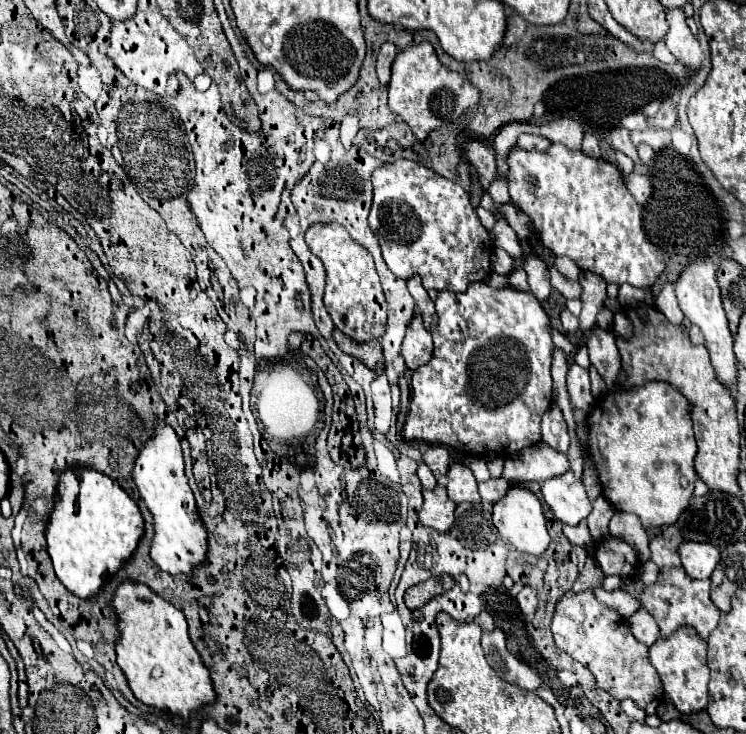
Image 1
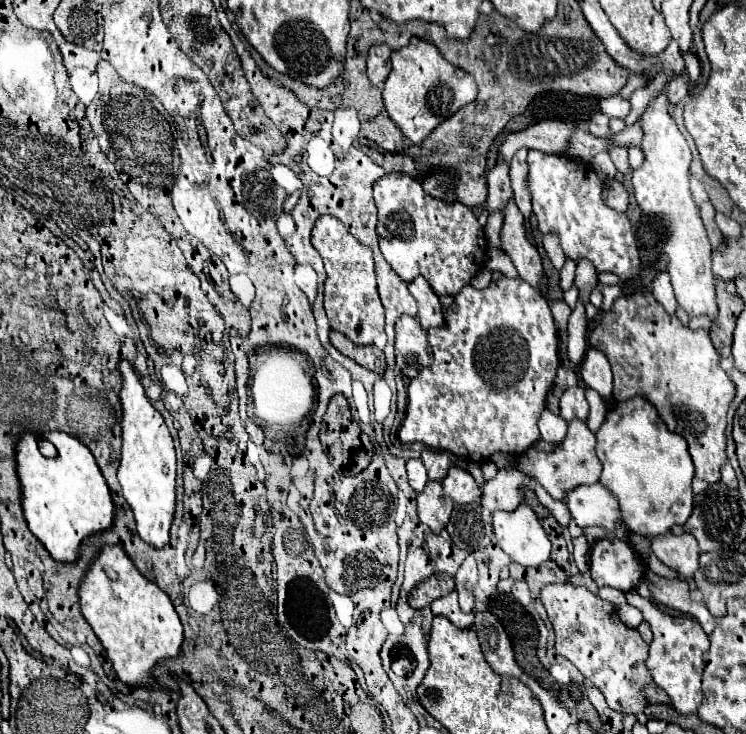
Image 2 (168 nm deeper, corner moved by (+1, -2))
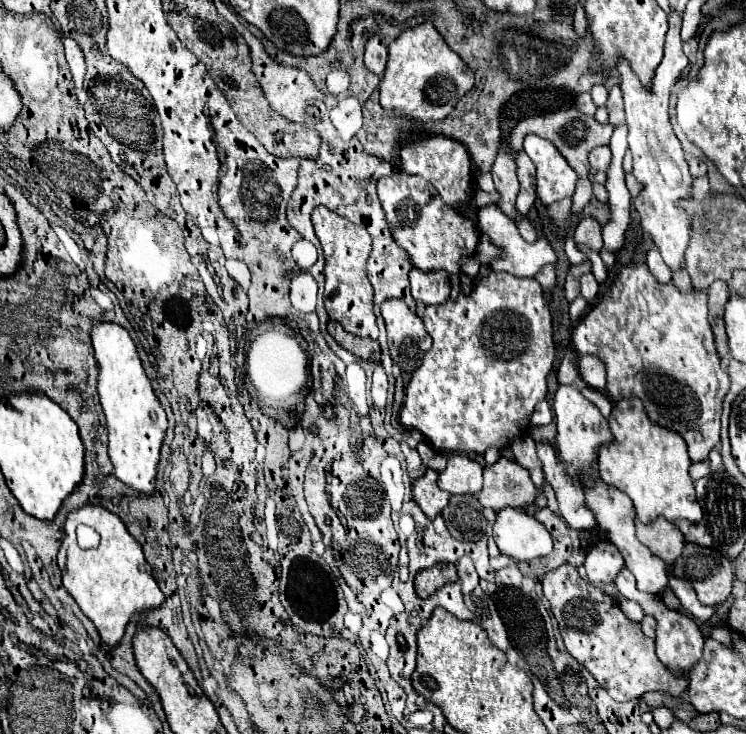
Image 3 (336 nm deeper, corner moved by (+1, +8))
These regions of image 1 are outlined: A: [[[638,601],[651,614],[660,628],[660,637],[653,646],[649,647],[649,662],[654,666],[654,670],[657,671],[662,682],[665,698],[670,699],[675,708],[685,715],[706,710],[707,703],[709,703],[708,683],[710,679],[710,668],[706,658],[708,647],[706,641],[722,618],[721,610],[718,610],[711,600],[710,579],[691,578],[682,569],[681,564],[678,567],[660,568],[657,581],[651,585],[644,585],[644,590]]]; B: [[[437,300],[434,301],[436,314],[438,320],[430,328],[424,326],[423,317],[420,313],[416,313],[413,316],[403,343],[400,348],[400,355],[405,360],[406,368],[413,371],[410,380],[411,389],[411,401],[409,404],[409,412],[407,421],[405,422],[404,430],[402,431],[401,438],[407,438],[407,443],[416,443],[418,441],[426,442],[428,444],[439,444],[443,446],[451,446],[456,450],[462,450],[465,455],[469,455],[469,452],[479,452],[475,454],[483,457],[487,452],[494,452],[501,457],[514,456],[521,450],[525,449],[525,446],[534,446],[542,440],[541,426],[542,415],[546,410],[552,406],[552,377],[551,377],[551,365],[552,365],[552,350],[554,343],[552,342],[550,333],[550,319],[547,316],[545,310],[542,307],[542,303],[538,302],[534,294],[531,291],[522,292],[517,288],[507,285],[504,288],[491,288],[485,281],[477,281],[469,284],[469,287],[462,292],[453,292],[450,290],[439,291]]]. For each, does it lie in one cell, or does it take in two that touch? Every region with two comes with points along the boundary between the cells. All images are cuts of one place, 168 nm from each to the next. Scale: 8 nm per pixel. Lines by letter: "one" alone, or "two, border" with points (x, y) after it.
A: two, border (660, 637), (668, 636), (680, 627), (687, 626), (705, 641)
B: two, border (428, 328), (433, 346), (430, 358), (413, 371)

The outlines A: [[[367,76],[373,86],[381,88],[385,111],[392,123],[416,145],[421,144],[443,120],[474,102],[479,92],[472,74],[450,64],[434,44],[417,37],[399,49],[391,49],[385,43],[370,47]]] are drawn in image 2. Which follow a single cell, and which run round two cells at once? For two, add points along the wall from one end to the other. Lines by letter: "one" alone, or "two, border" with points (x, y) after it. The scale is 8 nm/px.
A: two, border (393, 49), (389, 58), (390, 71), (385, 78), (382, 89)

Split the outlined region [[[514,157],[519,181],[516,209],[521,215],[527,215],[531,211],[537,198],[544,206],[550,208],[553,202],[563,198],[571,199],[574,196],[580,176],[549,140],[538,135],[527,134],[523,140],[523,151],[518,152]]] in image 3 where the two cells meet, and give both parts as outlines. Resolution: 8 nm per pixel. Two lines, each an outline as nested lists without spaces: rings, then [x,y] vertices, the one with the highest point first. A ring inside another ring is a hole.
[[[527,134],[523,151],[535,164],[536,195],[544,206],[550,208],[553,202],[574,196],[580,176],[552,142]]]
[[[524,151],[515,156],[517,178],[519,181],[519,194],[516,199],[516,209],[521,215],[527,215],[534,207],[536,195],[536,167]]]

